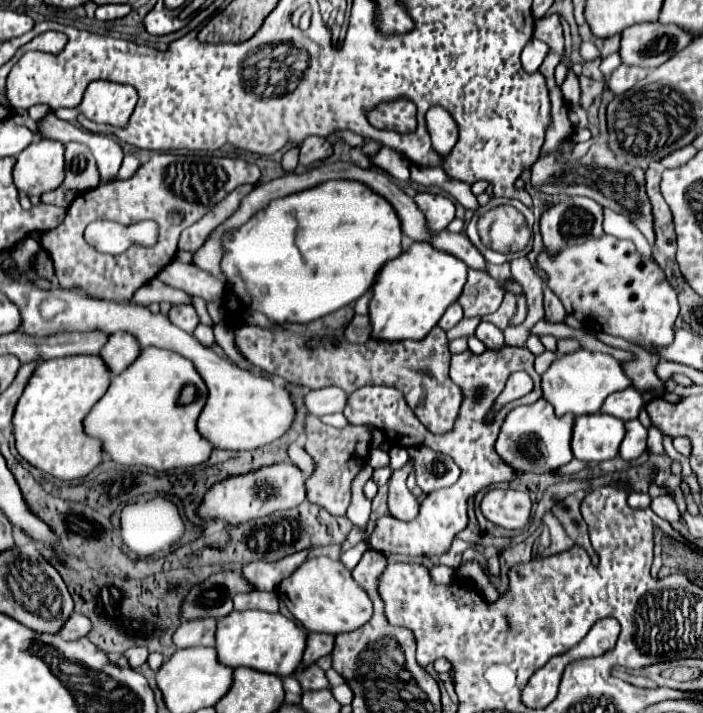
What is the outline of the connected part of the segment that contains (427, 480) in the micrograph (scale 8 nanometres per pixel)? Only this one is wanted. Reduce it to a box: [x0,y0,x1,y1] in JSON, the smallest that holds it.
[408,446,460,494]

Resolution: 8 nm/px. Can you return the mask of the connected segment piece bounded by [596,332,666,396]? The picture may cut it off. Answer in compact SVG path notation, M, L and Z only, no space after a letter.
M596 332L596 336L600 336L600 340L608 346L614 346L614 348L622 348L622 350L628 350L634 354L632 360L628 362L622 362L622 368L626 372L626 376L632 380L632 384L644 392L644 390L652 390L656 392L656 396L662 396L666 390L664 390L664 384L662 380L658 380L658 376L654 374L654 364L656 364L656 358L650 356L646 350L642 350L640 346L636 344L630 344L622 338L614 338L614 336L608 336L604 332Z

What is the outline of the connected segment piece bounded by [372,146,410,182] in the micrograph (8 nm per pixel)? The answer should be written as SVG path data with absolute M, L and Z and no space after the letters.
M382 148L374 158L372 162L376 166L380 166L382 170L386 170L390 176L394 176L396 180L402 180L402 182L410 182L410 162L406 156L402 156L400 152L392 150L392 148Z

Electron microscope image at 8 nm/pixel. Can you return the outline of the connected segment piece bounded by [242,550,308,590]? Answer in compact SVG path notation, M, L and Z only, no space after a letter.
M308 550L296 552L276 562L250 562L242 568L242 576L256 590L276 590L278 584L288 578L308 556Z

